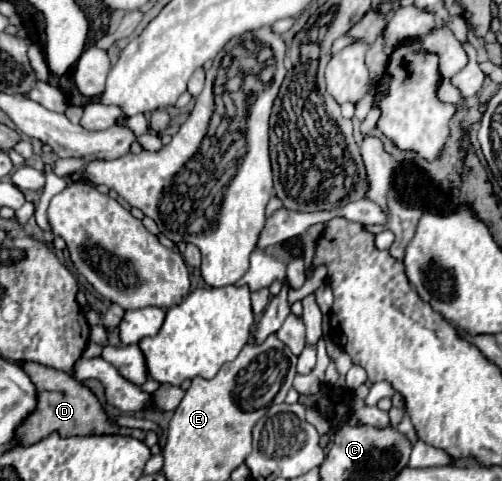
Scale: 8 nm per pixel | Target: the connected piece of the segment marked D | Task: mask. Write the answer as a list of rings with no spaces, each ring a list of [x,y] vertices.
[[[24,362],[22,368],[28,372],[32,382],[38,388],[38,408],[36,412],[18,428],[18,436],[22,438],[22,444],[36,444],[38,440],[44,440],[52,432],[58,432],[60,436],[84,436],[84,434],[124,434],[124,436],[134,436],[138,440],[146,438],[144,430],[134,430],[134,428],[122,428],[116,424],[114,418],[108,416],[108,412],[102,408],[98,402],[96,394],[86,388],[82,382],[78,382],[74,376],[34,364],[34,362]]]

